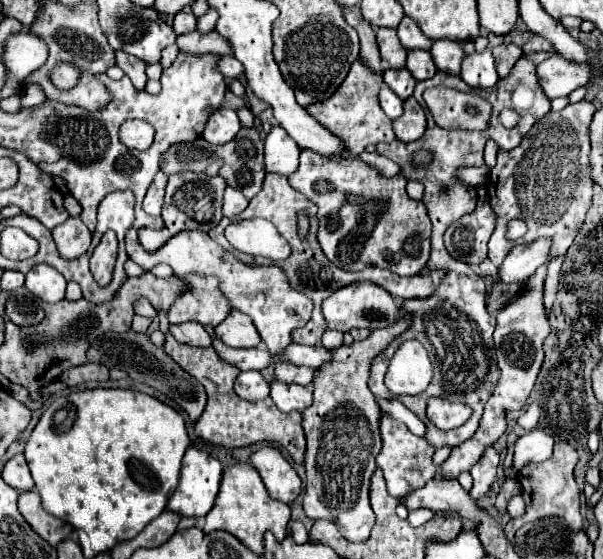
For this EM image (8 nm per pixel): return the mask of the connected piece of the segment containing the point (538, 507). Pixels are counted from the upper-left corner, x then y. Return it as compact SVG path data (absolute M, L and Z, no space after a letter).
M566 441L555 442L554 452L545 463L529 463L527 467L521 469L519 473L519 481L523 487L523 499L525 499L525 515L521 519L511 519L505 525L505 537L509 541L513 541L513 533L531 521L549 517L549 515L559 515L561 519L565 519L567 525L571 525L571 529L583 529L583 517L579 511L579 489L577 483L573 479L573 469L577 465L579 455L576 449Z

